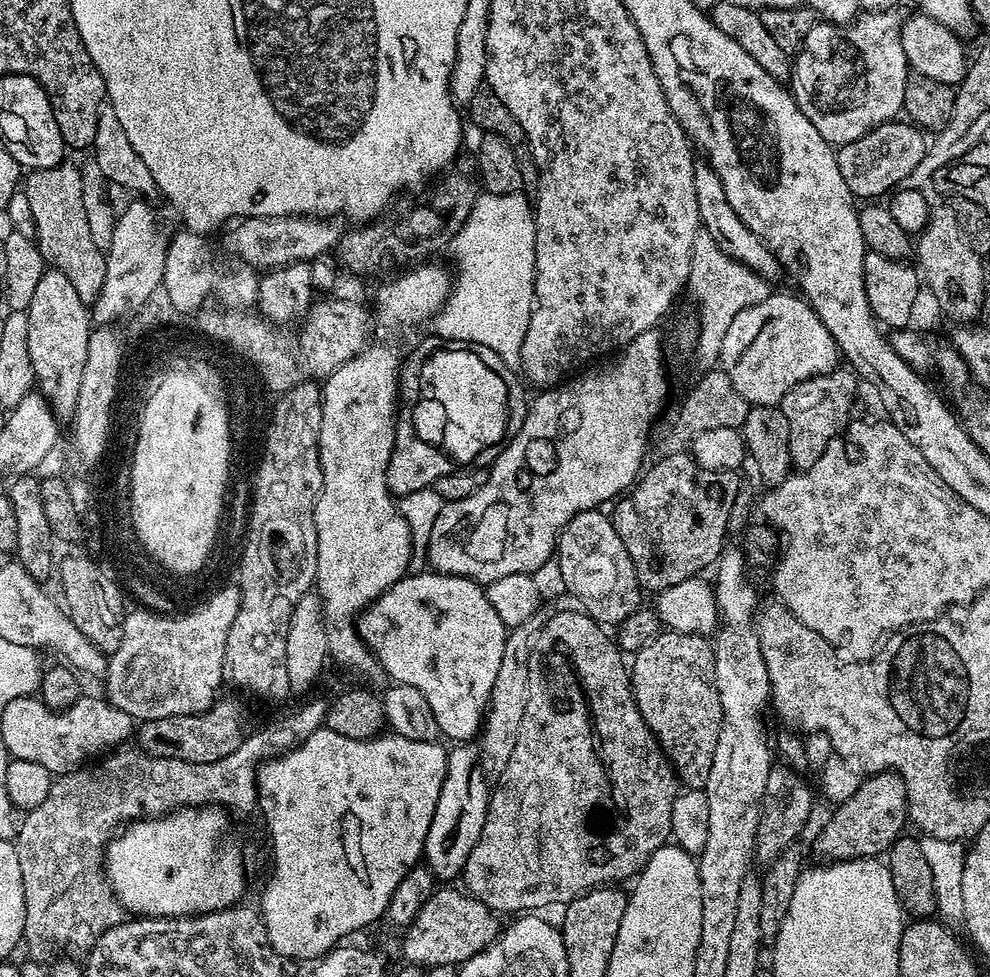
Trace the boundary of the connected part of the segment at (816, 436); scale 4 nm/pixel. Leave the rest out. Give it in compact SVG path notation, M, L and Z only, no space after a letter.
M837 366L832 372L798 382L798 386L780 399L778 407L786 414L786 422L790 422L790 458L797 469L814 466L814 462L822 458L826 446L848 427L853 415L852 403L856 400L856 380L855 371Z

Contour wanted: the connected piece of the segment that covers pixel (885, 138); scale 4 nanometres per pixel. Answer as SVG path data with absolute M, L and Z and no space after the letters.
M912 122L900 123L880 124L877 128L871 128L866 134L862 134L862 138L839 145L835 149L838 170L842 170L842 178L845 179L846 186L850 186L853 197L887 197L893 190L899 189L904 179L914 174L914 166L922 162L924 151L929 145L925 133Z

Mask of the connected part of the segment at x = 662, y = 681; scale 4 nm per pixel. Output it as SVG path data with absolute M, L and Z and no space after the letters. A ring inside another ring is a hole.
M661 631L631 657L630 673L636 708L655 734L679 783L685 789L704 789L726 711L715 684L713 645L703 636Z

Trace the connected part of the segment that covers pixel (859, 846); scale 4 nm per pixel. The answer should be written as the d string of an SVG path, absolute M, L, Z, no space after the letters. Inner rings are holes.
M873 772L861 779L858 790L846 798L846 802L835 805L831 809L832 817L820 828L816 836L816 852L824 862L838 860L862 860L865 858L880 858L887 853L898 837L905 831L904 824L909 823L908 795L906 782L896 772Z

